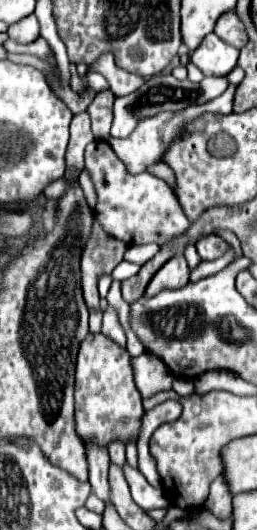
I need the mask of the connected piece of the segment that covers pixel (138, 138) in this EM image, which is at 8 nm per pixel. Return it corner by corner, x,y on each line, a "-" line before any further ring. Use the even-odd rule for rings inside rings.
230,84
222,96
218,96
218,98
206,102
206,104
188,106
188,108
184,108
180,112
164,112
164,114
156,114
152,118
144,118
144,120
138,122
136,130
128,138
124,138
124,140
108,140
108,144
118,154
118,158
126,164
126,168
128,168
130,174
140,174
140,172
144,172
144,168
148,164
154,164
154,162
162,160
162,154
168,150
168,146
174,142
174,138
180,134
180,130
182,130
182,126
186,122
198,118
204,112
216,112
216,114
228,114
228,112
232,112
234,90
236,90
236,86

